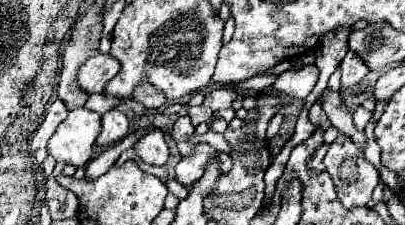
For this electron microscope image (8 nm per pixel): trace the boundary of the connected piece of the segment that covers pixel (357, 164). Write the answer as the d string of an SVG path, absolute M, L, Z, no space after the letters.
M337 136L323 164L345 208L365 206L371 200L371 192L379 184L379 172L347 136Z

